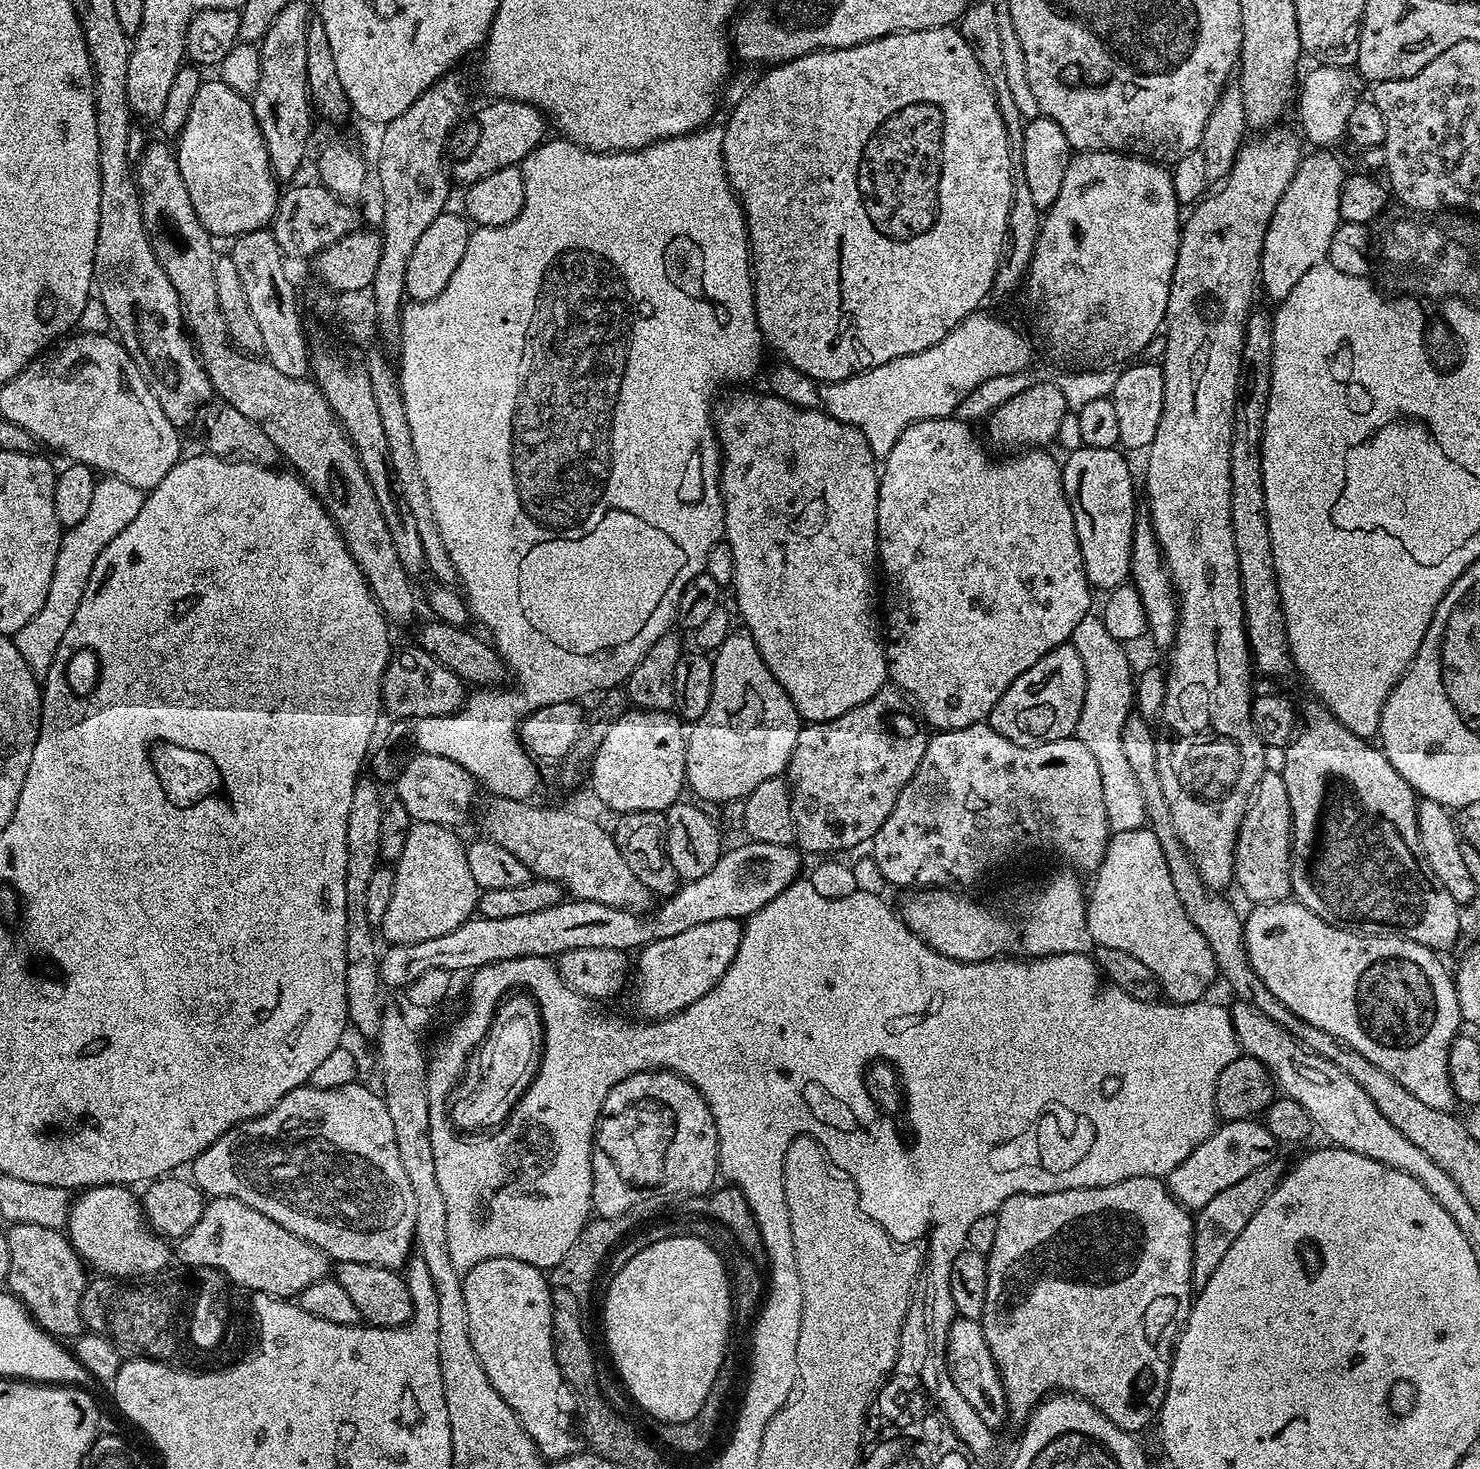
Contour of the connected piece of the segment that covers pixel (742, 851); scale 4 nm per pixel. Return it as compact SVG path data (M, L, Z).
M743 843L729 852L728 849L721 851L710 874L681 883L677 892L667 897L661 908L653 907L650 914L602 906L602 902L564 898L559 904L538 910L535 914L521 914L518 918L480 916L460 924L458 930L450 930L450 934L426 938L426 942L385 947L380 958L381 985L385 989L406 990L414 978L422 978L422 974L431 968L468 974L499 960L517 960L527 956L556 958L561 952L578 950L582 946L606 946L606 950L631 953L654 940L674 938L674 934L682 934L682 930L690 930L690 926L702 926L702 922L722 918L743 921L778 898L778 894L795 884L801 875L801 853L793 845Z

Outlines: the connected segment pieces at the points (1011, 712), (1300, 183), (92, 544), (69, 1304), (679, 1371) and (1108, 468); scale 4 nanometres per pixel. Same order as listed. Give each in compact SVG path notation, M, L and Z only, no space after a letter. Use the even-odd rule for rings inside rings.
M1071 642L1059 644L1038 658L1026 674L1014 678L1006 694L998 698L986 722L998 730L1002 738L1010 738L1010 742L1018 742L1018 746L1038 746L1055 740L1067 740L1075 733L1085 694L1086 670L1082 666L1082 658L1078 658L1078 650L1074 650Z
M1312 150L1312 153L1305 155L1300 164L1296 167L1294 178L1290 178L1290 186L1282 194L1278 206L1268 223L1268 230L1264 235L1264 245L1260 255L1259 283L1262 285L1262 292L1265 292L1273 302L1279 302L1298 286L1298 278L1310 270L1310 266L1318 266L1328 259L1330 250L1330 238L1334 238L1334 230L1340 225L1340 195L1342 186L1346 179L1344 164L1332 153L1332 150Z
M105 475L96 481L94 498L90 501L86 518L63 533L58 558L54 562L54 578L50 578L50 590L46 590L46 602L42 602L42 610L38 610L38 614L34 614L34 618L30 618L30 622L26 622L26 626L22 626L14 637L18 654L22 654L26 666L30 666L36 677L50 674L58 646L70 622L74 622L78 602L82 602L82 594L86 590L90 570L94 570L94 562L98 562L98 554L102 554L102 550L106 550L106 546L114 542L114 538L118 538L118 534L122 534L134 518L138 518L145 495L145 489L130 486L130 482L122 482L122 478L117 476Z
M14 1224L7 1229L10 1270L7 1291L24 1303L33 1320L50 1336L75 1338L85 1331L80 1303L90 1276L63 1231L46 1226Z
M671 1236L638 1250L611 1278L604 1296L604 1336L617 1374L624 1379L637 1406L660 1420L661 1425L680 1424L694 1418L702 1410L702 1402L706 1402L710 1386L729 1351L728 1327L734 1324L733 1299L724 1260L702 1238Z
M1076 446L1076 449L1068 456L1068 461L1065 459L1062 464L1062 475L1064 477L1064 492L1068 495L1068 501L1072 507L1074 514L1074 526L1078 534L1078 546L1082 550L1082 562L1086 570L1086 578L1089 585L1093 589L1107 590L1109 588L1117 588L1119 584L1125 583L1129 579L1132 570L1132 535L1136 529L1136 522L1138 513L1136 513L1136 488L1138 492L1138 484L1132 481L1132 472L1128 469L1128 464L1124 461L1125 453L1116 448L1085 448L1083 446Z

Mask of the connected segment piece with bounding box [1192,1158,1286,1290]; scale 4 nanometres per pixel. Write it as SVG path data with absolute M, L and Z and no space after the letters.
M1283 1159L1271 1160L1266 1166L1258 1166L1251 1174L1246 1174L1246 1178L1241 1178L1239 1182L1234 1182L1234 1186L1226 1186L1226 1190L1218 1190L1206 1206L1202 1206L1194 1216L1192 1221L1192 1287L1199 1290L1210 1282L1210 1274L1218 1270L1218 1262L1226 1258L1226 1250L1234 1246L1234 1238L1246 1230L1246 1222L1254 1218L1254 1214L1266 1202L1266 1198L1280 1184L1280 1179L1284 1177L1286 1164Z

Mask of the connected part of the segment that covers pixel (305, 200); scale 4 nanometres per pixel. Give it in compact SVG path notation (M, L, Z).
M319 182L299 184L292 186L297 188L290 189L285 196L283 193L279 197L276 214L270 225L270 230L285 257L292 259L293 256L296 260L307 261L350 233L361 231L360 216L351 208L351 203L341 200Z

